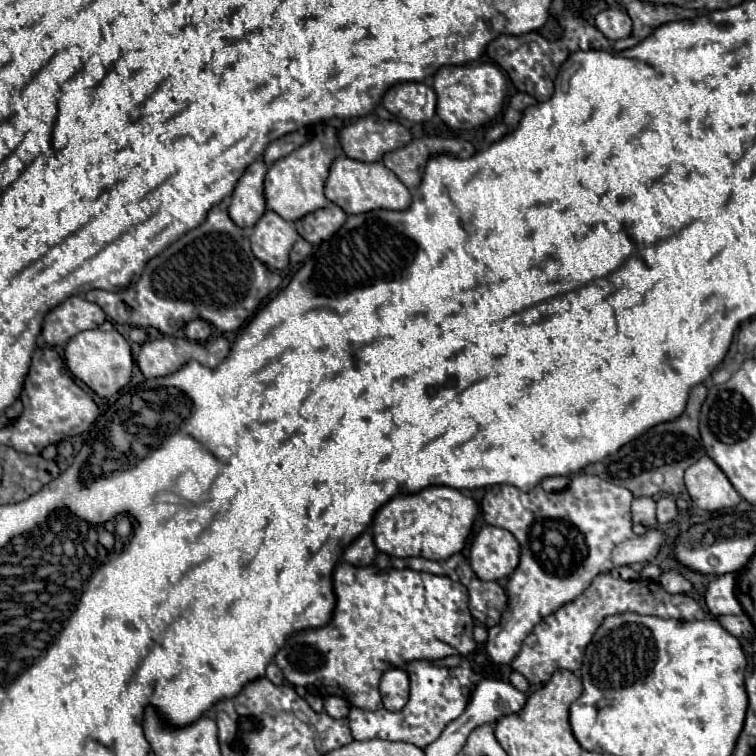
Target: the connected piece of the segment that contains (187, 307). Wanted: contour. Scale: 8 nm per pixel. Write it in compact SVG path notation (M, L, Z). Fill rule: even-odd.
M221 202L211 208L207 220L201 226L193 228L181 240L165 248L165 252L149 260L133 290L127 288L115 294L105 290L91 290L85 294L85 298L101 306L107 312L107 316L117 324L129 324L139 328L153 326L153 328L159 328L163 334L175 334L175 324L183 324L201 316L221 332L233 332L233 330L239 330L245 324L245 320L257 312L259 304L269 296L269 292L277 290L279 284L281 284L281 276L277 274L271 276L271 272L263 262L259 262L257 258L253 260L249 240L243 236L241 228L237 228L233 220L229 220L227 206L225 202Z

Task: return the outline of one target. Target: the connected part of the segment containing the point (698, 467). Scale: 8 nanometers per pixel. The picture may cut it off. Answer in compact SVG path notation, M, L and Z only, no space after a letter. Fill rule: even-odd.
M703 456L685 470L685 486L691 500L709 512L733 508L741 502L741 496L731 486L729 478L709 456Z

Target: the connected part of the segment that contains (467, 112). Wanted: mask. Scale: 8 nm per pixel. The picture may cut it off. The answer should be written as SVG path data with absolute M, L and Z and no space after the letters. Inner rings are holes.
M471 63L443 66L435 74L433 88L437 92L437 114L449 128L479 128L499 114L507 97L507 78L493 63Z

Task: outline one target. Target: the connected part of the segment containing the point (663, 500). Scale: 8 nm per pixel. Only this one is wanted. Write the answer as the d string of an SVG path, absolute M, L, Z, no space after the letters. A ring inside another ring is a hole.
M661 496L657 500L657 520L661 524L673 520L677 516L677 504L675 504L675 498L673 496Z

